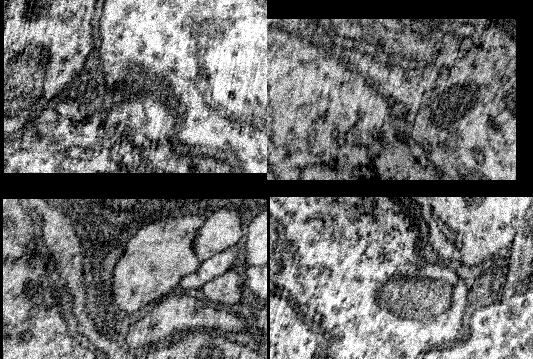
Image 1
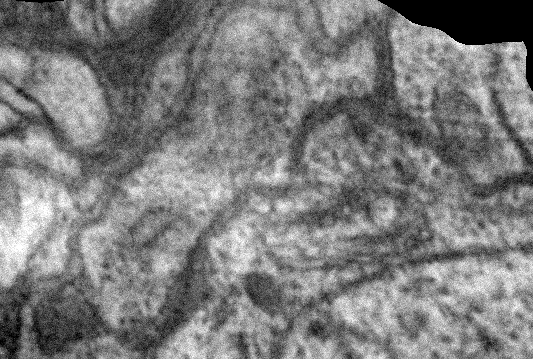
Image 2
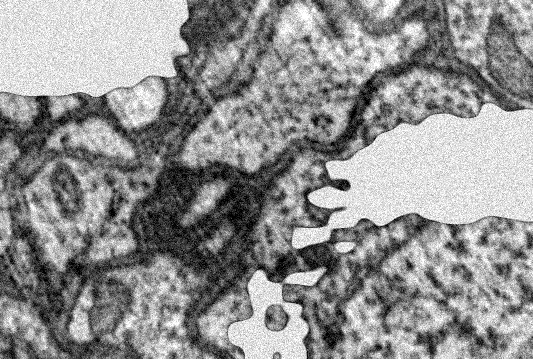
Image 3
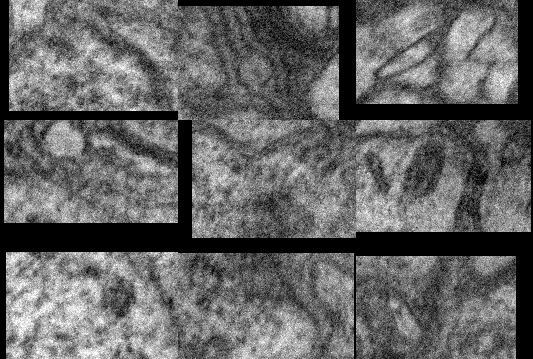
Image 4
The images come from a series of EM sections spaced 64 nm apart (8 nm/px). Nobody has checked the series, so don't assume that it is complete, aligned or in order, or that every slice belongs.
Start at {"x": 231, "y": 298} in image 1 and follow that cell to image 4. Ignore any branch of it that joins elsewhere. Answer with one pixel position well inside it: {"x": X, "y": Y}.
{"x": 420, "y": 77}

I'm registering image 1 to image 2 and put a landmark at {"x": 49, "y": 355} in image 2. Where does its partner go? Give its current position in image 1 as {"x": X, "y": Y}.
{"x": 433, "y": 334}

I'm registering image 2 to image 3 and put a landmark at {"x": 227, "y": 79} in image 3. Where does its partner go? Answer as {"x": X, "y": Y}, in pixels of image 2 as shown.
{"x": 180, "y": 117}

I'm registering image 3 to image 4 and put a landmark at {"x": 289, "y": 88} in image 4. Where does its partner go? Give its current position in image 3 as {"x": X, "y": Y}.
{"x": 193, "y": 90}

